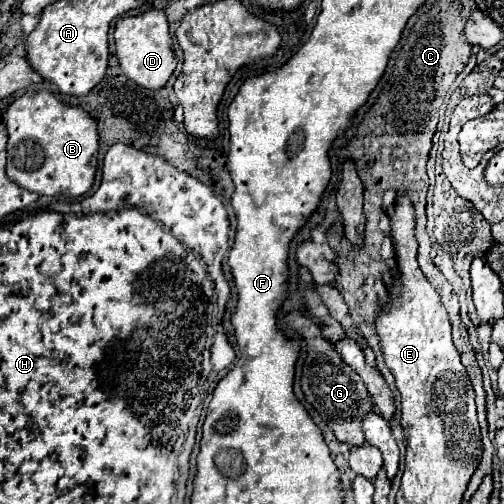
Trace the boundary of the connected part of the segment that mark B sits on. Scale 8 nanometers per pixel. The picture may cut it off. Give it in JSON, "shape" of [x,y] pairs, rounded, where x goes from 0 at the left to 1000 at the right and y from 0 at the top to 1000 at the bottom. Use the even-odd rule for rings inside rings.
{"shape":[[[95,179],[52,183],[12,222],[16,349],[60,381],[151,397],[167,389],[194,337],[194,250],[155,210],[135,210]]]}

